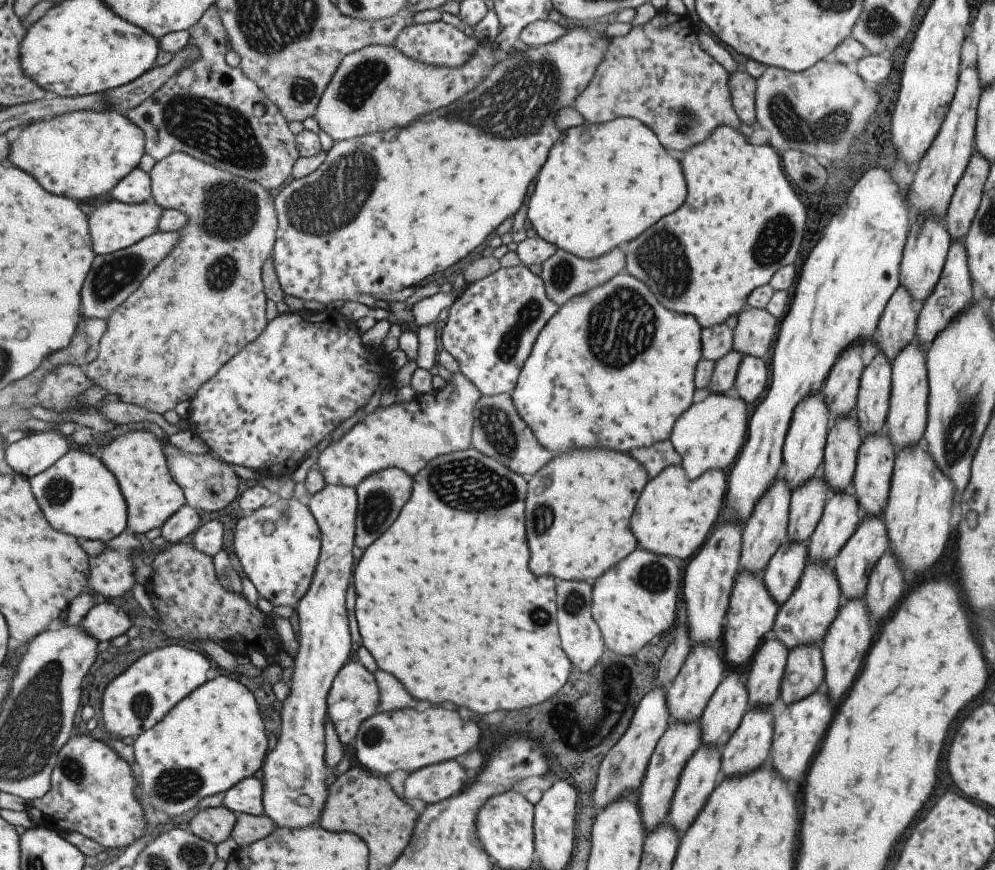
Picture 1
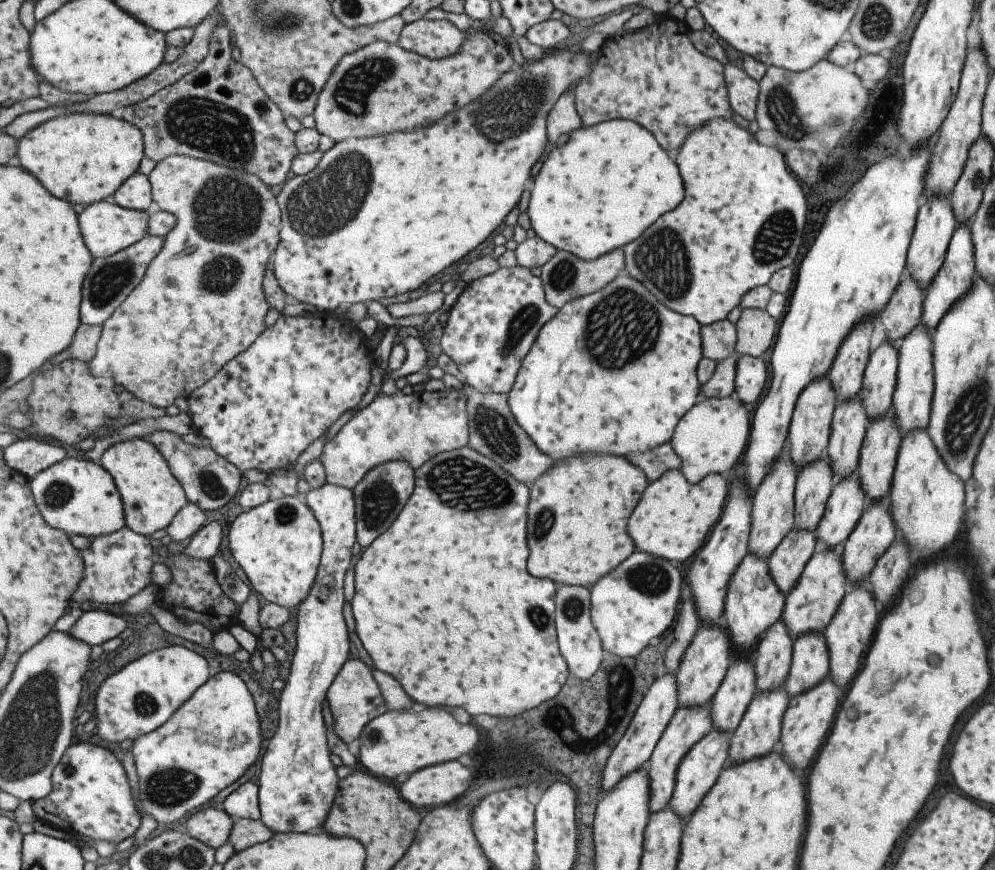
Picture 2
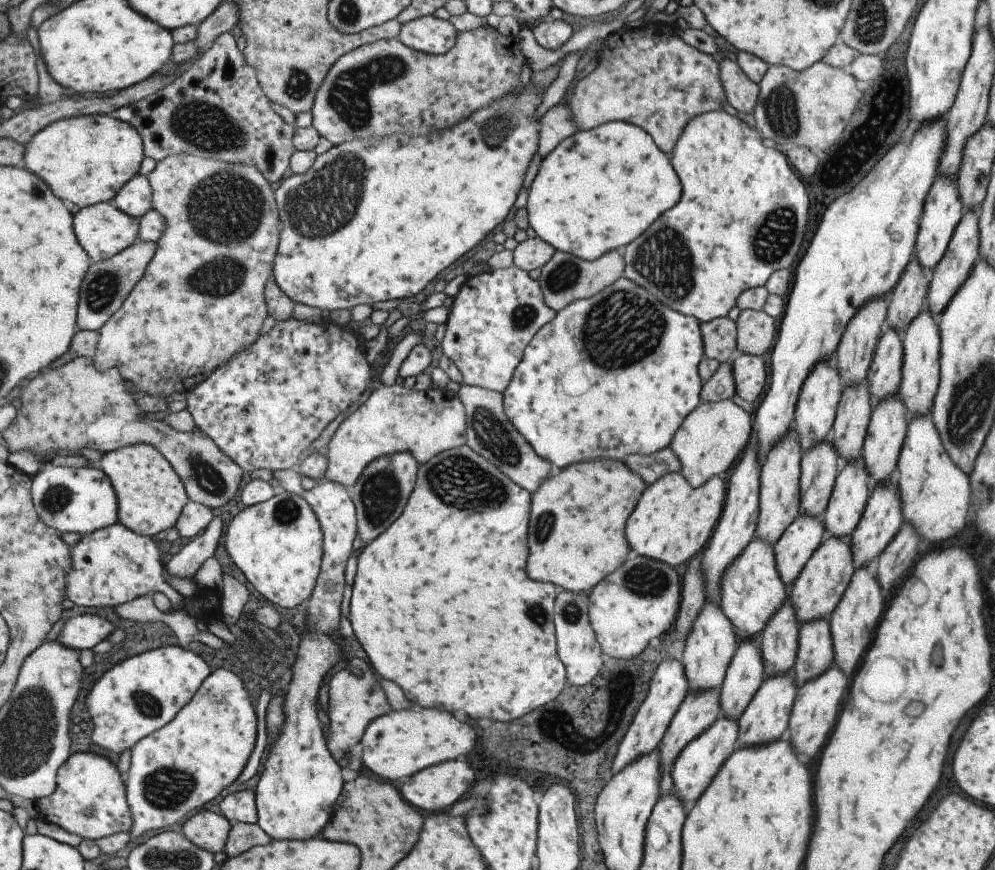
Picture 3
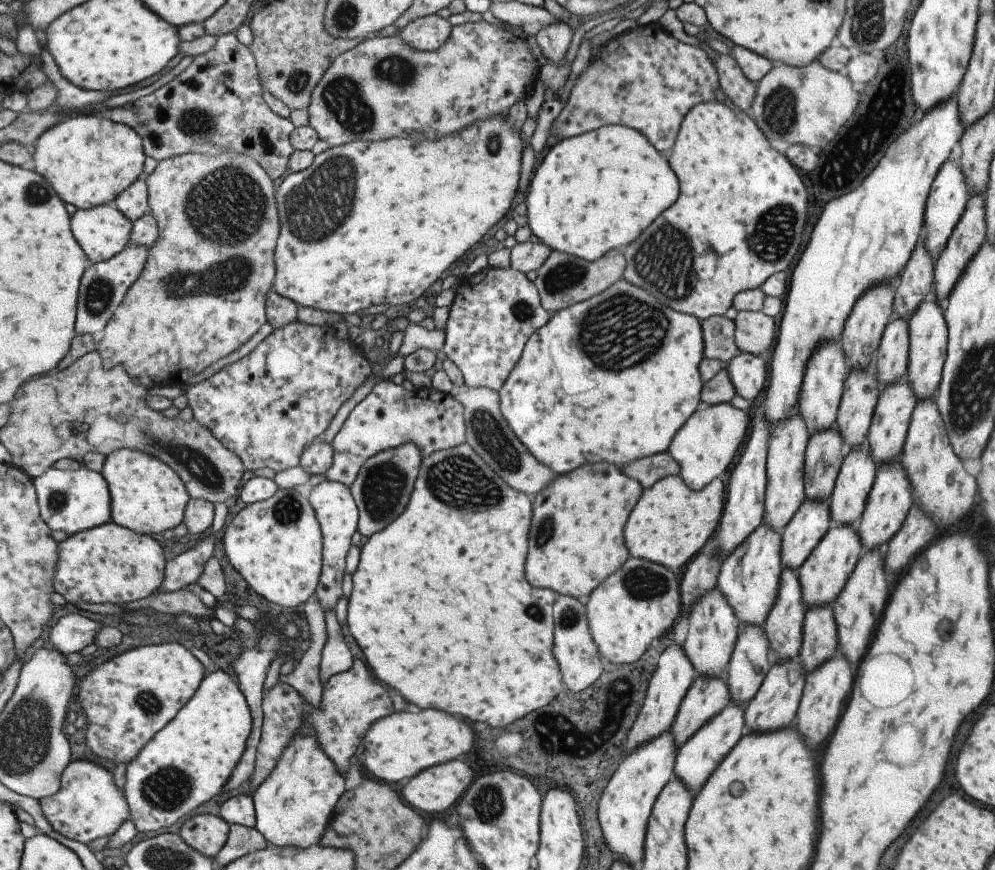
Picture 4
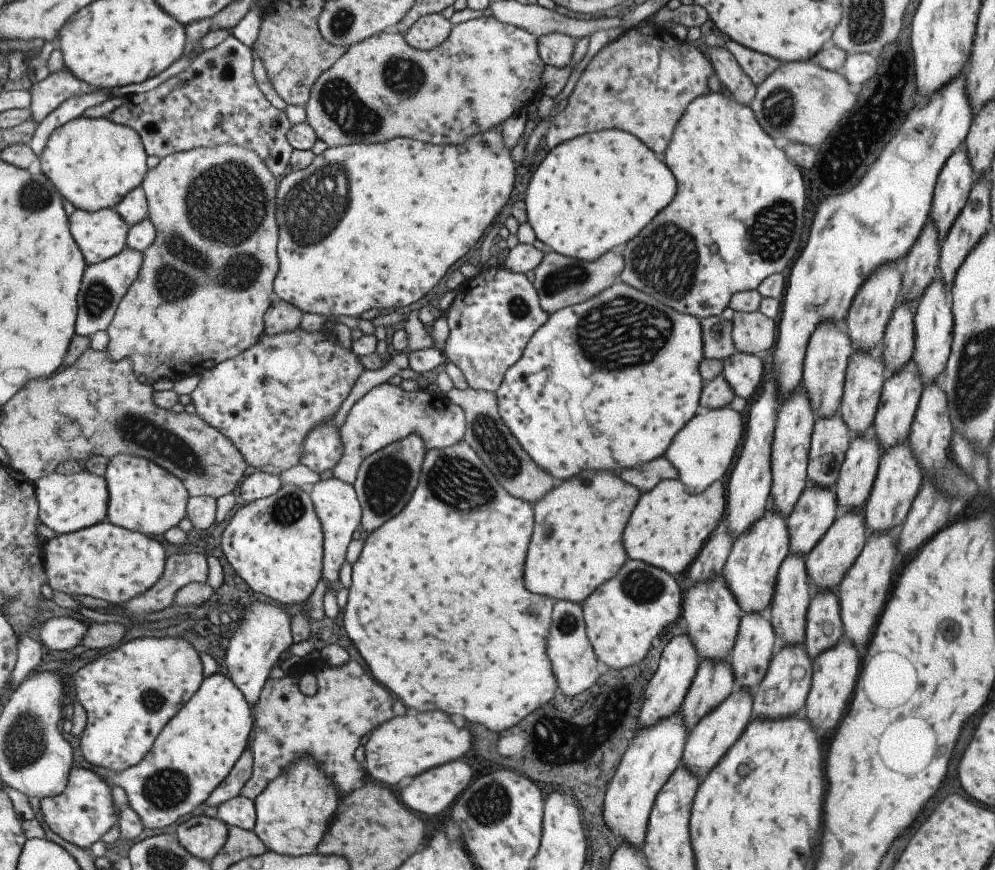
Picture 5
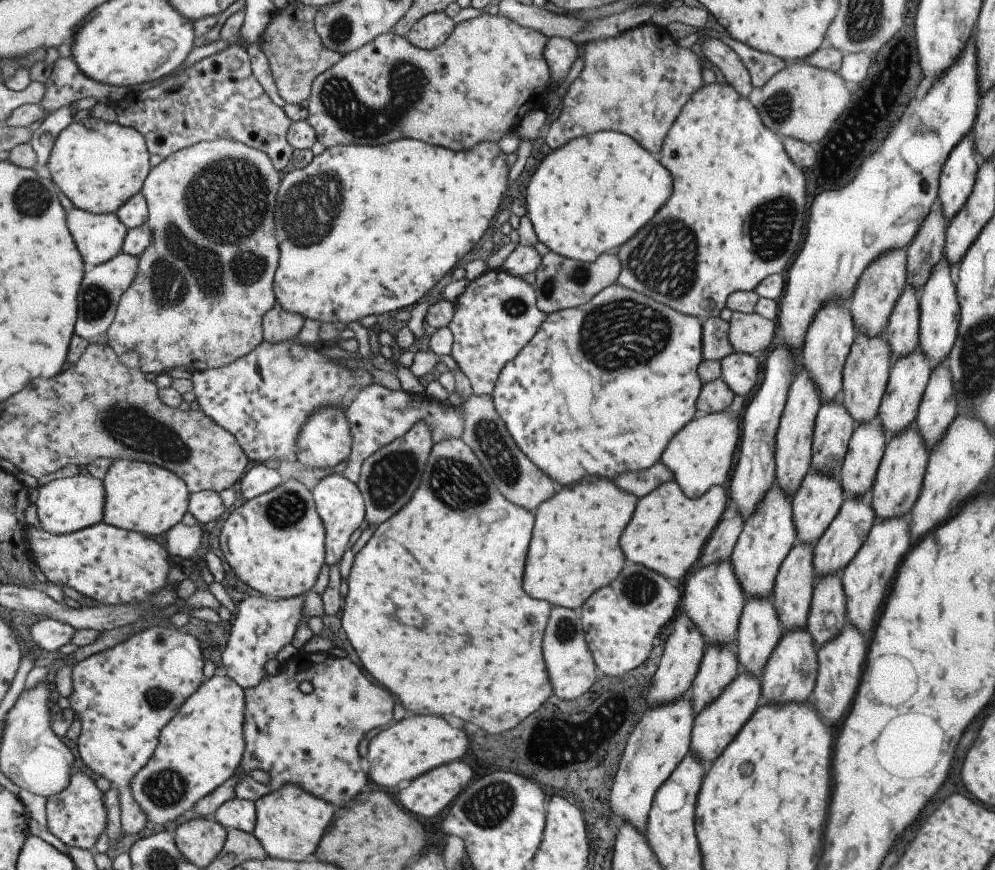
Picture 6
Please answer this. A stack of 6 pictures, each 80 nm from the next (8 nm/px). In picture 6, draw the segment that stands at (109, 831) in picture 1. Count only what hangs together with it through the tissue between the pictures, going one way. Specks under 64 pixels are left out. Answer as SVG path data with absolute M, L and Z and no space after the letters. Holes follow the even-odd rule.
M77 772L70 776L69 784L45 802L46 828L66 847L75 847L92 852L98 836L106 826L106 812L102 802L103 793L97 789L87 774Z

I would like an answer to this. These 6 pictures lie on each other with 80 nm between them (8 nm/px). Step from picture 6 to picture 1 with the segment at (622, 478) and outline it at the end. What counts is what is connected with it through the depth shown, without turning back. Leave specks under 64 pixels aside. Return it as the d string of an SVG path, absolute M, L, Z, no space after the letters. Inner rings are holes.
M668 438L646 447L631 449L627 453L643 466L649 479L656 477L666 466L679 465L681 462L681 457Z

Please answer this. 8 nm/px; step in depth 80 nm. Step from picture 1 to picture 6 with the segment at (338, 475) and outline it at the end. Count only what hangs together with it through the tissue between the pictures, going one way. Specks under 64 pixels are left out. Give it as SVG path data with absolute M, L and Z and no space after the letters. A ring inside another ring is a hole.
M367 384L359 391L357 398L345 410L345 418L351 426L351 450L345 462L342 476L349 482L357 483L361 464L375 450L403 436L415 422L425 422L433 442L441 442L447 438L460 438L463 431L463 416L458 408L443 406L439 401L422 394L408 394L403 390L387 390L377 384Z

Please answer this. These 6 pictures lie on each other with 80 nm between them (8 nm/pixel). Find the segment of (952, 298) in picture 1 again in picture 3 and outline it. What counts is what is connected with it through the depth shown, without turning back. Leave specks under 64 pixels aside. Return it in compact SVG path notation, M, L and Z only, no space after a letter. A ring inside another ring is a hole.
M976 209L964 210L957 226L953 229L941 260L928 273L928 287L925 310L929 315L941 314L955 291L963 284L971 269L979 260L978 251L978 216Z

